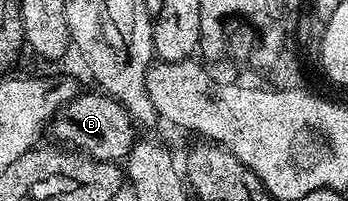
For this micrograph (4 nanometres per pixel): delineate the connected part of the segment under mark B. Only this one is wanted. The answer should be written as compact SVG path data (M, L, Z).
M102 91L94 92L80 92L68 105L64 105L49 126L50 136L55 136L60 146L86 153L98 161L122 162L131 156L131 149L137 140L137 126L120 101Z

